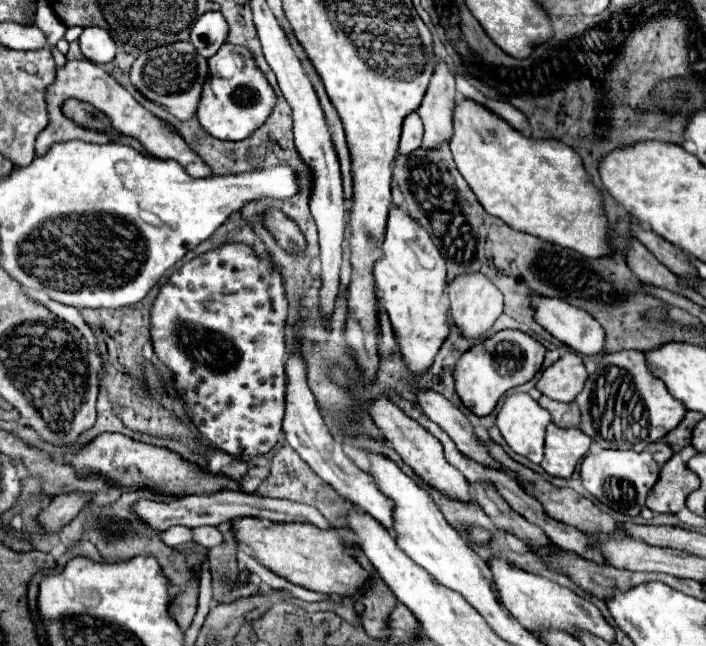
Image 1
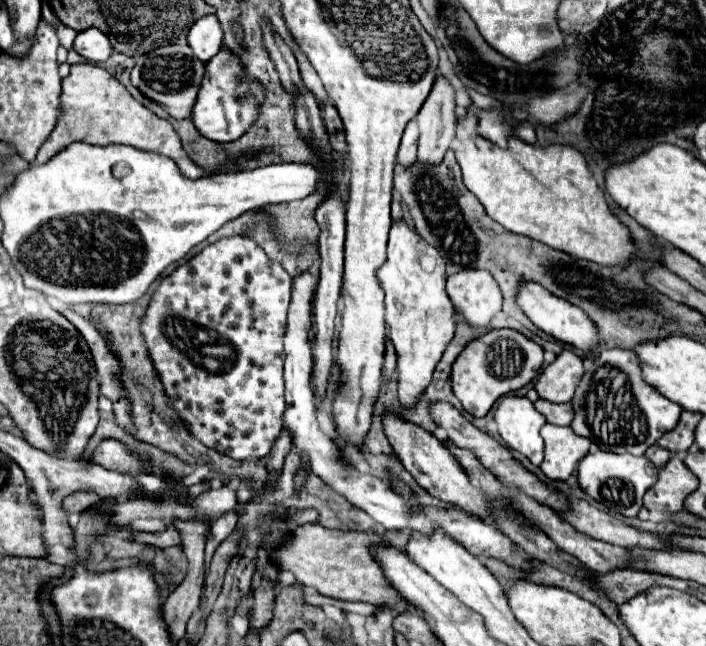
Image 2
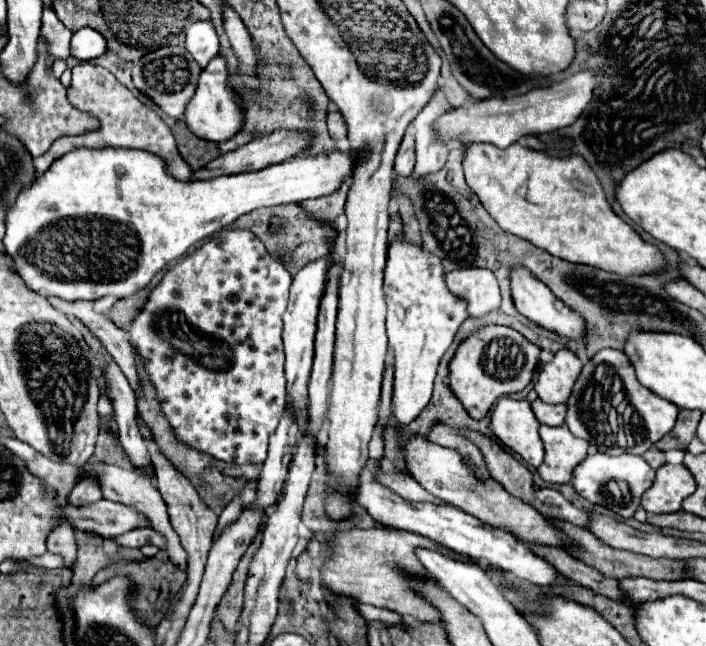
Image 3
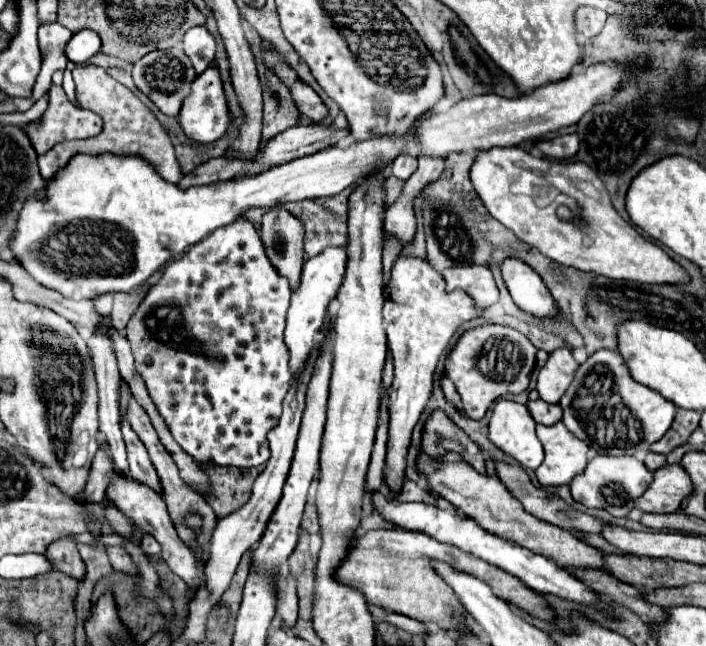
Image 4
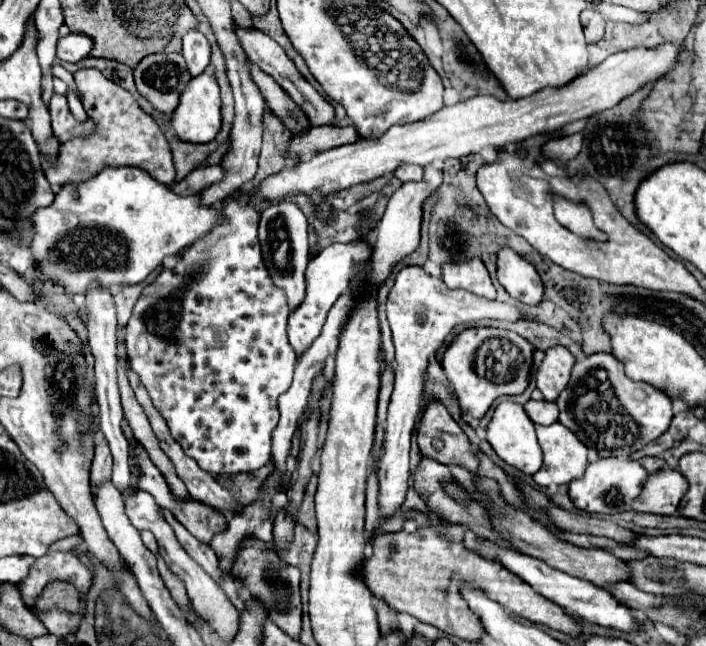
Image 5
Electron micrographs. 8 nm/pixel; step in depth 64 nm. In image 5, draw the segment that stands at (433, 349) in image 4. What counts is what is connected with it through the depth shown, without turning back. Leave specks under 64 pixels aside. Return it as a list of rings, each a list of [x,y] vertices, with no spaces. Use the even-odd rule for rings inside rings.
[[[404,266],[394,280],[394,286],[386,300],[386,316],[392,328],[392,340],[396,346],[396,380],[394,392],[388,406],[384,452],[378,464],[378,482],[380,482],[380,514],[392,516],[404,502],[408,490],[408,452],[410,438],[416,424],[416,418],[422,408],[422,394],[426,386],[426,370],[430,360],[440,352],[448,334],[458,324],[472,324],[480,318],[504,318],[518,320],[520,314],[510,306],[510,312],[504,304],[478,298],[466,290],[448,290],[442,278],[430,276],[422,266]]]

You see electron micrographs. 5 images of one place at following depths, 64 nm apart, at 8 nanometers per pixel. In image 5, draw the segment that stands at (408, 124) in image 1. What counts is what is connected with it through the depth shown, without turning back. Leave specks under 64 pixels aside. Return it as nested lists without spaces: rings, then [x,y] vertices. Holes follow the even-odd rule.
[[[400,166],[400,170],[394,172],[394,176],[402,182],[408,180],[420,180],[422,178],[422,168],[420,166]]]

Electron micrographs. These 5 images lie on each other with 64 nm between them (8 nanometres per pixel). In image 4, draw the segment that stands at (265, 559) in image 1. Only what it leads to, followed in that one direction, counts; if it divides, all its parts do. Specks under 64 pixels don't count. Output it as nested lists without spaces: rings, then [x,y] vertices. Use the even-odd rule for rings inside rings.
[[[400,528],[390,530],[368,530],[366,534],[354,534],[352,546],[344,558],[344,562],[336,568],[334,578],[336,582],[360,590],[370,604],[376,604],[384,610],[410,616],[422,624],[434,624],[442,630],[462,630],[466,626],[466,612],[452,594],[452,590],[442,582],[442,578],[436,576],[436,572],[430,566],[430,560],[438,558],[444,562],[450,562],[456,570],[470,572],[482,580],[486,580],[494,594],[504,598],[506,602],[512,602],[530,614],[550,620],[552,612],[548,610],[546,602],[534,594],[528,586],[524,586],[516,576],[472,556],[456,550],[454,546],[440,544],[428,534],[422,532],[410,532]]]

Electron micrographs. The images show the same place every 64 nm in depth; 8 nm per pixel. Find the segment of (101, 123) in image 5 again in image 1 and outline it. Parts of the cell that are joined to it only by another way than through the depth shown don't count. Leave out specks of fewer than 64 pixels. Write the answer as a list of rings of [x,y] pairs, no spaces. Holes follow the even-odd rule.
[[[68,60],[64,66],[56,68],[56,82],[52,82],[52,86],[48,86],[48,126],[36,136],[36,152],[38,154],[44,154],[56,142],[68,142],[68,140],[84,140],[84,142],[92,142],[92,144],[108,142],[106,134],[98,134],[92,130],[80,128],[78,124],[74,124],[72,120],[62,116],[60,106],[70,96],[90,102],[94,108],[98,108],[112,120],[114,130],[118,130],[120,134],[138,138],[144,144],[144,148],[150,150],[150,154],[154,154],[158,158],[172,158],[172,160],[180,162],[190,176],[206,178],[208,174],[212,174],[212,170],[208,170],[208,166],[204,166],[204,162],[200,162],[200,158],[196,158],[196,154],[192,154],[192,150],[188,150],[188,144],[178,134],[174,134],[160,118],[156,118],[146,108],[142,108],[112,76],[108,76],[98,64],[94,64],[90,60]]]

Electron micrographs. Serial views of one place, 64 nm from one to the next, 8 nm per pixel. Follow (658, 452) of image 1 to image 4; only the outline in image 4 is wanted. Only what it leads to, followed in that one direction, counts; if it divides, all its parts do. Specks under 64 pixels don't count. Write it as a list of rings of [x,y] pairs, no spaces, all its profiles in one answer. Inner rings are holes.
[[[648,452],[648,454],[644,456],[644,464],[654,472],[656,468],[662,468],[662,466],[666,464],[666,456],[662,456],[662,454],[654,454],[654,452]]]

